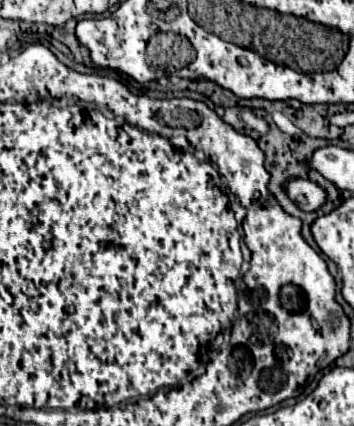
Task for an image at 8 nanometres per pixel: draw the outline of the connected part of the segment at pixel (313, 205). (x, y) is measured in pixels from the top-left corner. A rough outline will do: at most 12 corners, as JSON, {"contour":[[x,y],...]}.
{"contour":[[290,180],[286,194],[304,212],[326,202],[326,192],[310,180]]}

